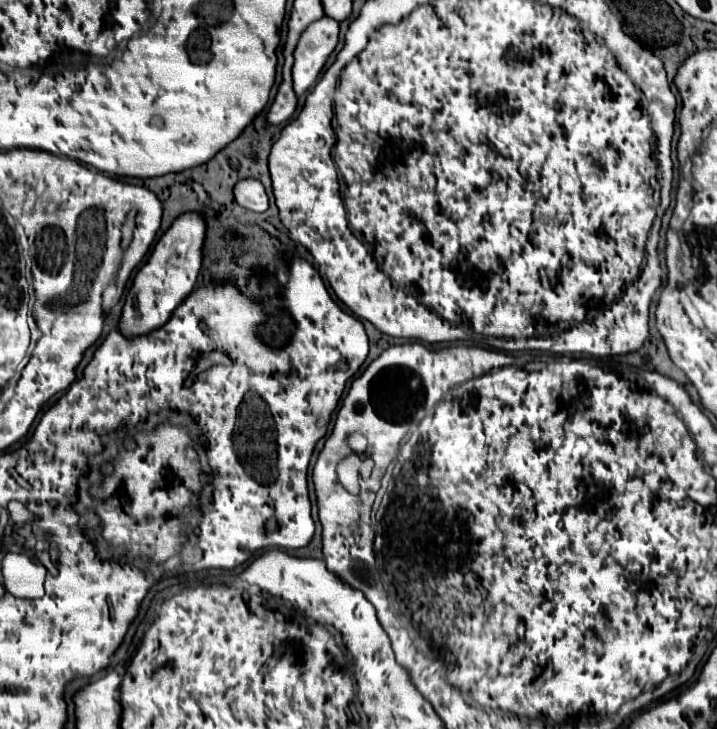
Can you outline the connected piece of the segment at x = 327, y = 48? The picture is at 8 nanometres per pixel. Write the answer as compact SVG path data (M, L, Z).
M319 18L305 28L293 52L293 90L297 96L305 94L317 82L317 76L329 54L335 50L337 40L339 22L333 18Z

